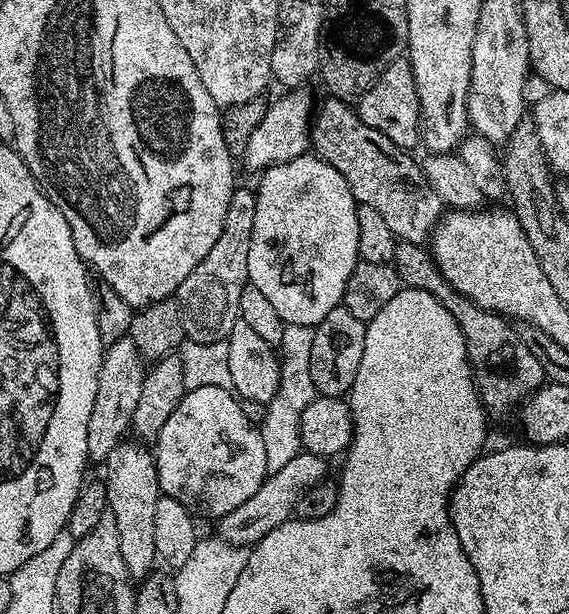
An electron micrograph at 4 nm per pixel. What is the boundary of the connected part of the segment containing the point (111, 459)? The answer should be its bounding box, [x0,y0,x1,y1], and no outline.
[103,441,163,581]

